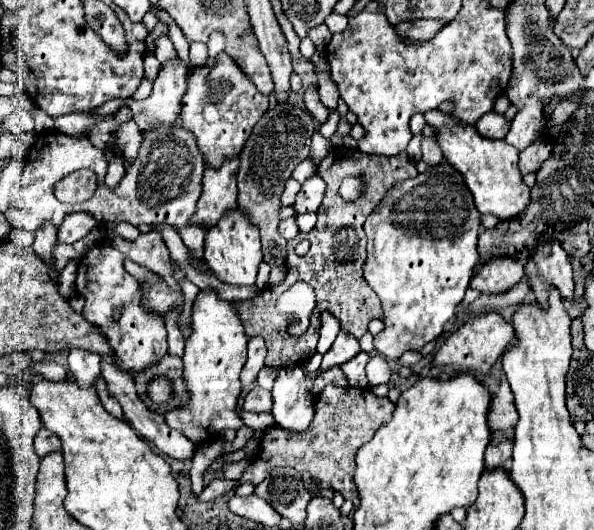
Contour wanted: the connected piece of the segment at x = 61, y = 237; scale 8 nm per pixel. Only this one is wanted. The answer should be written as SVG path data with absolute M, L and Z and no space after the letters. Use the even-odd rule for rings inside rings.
M76 212L68 214L58 228L58 242L76 242L78 238L84 238L92 228L98 226L98 220L94 216L88 216L88 212Z

